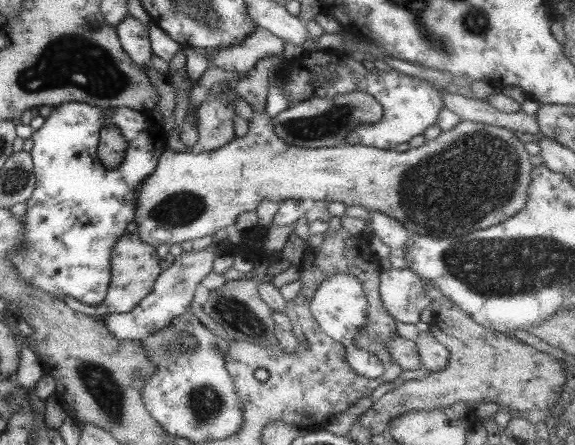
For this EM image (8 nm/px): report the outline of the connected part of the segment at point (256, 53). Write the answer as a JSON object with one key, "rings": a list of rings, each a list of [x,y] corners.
{"rings":[[[261,27],[245,37],[244,41],[233,47],[217,49],[207,56],[207,65],[213,65],[223,71],[237,73],[239,79],[247,77],[251,67],[263,57],[283,55],[283,41]]]}

